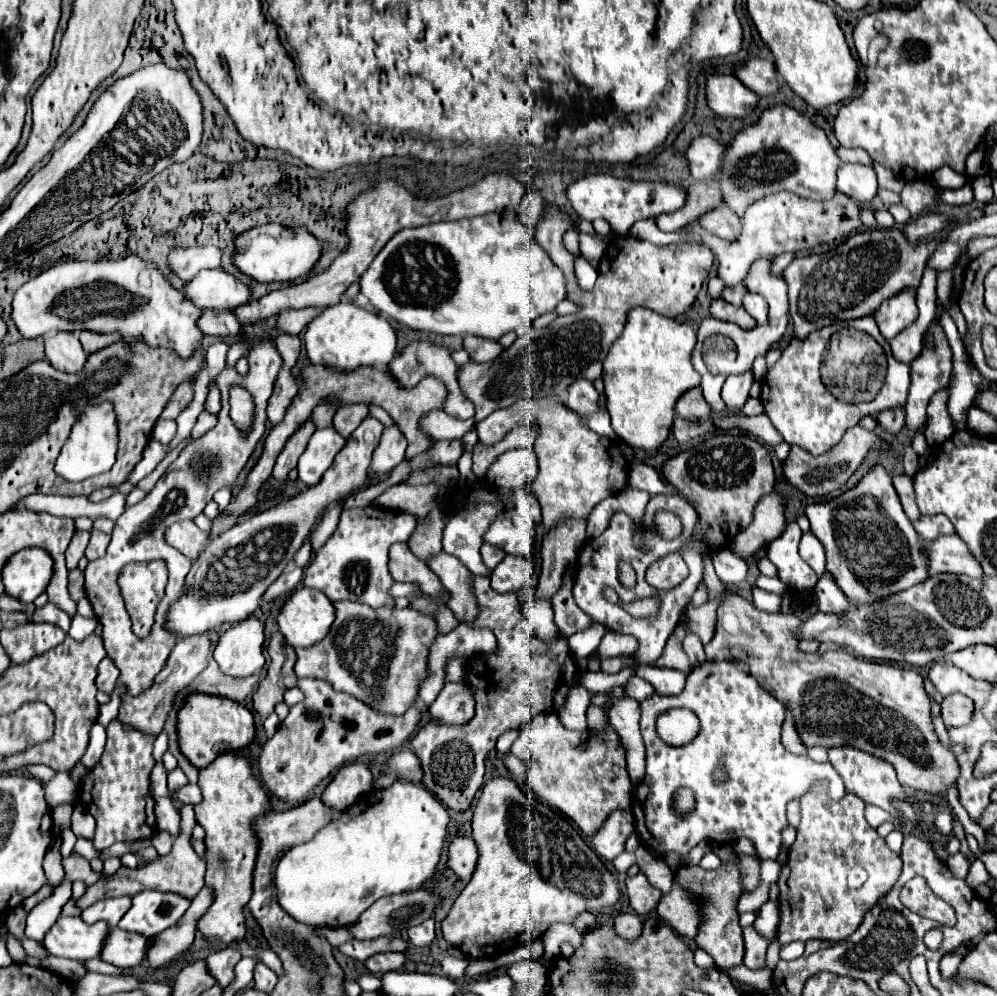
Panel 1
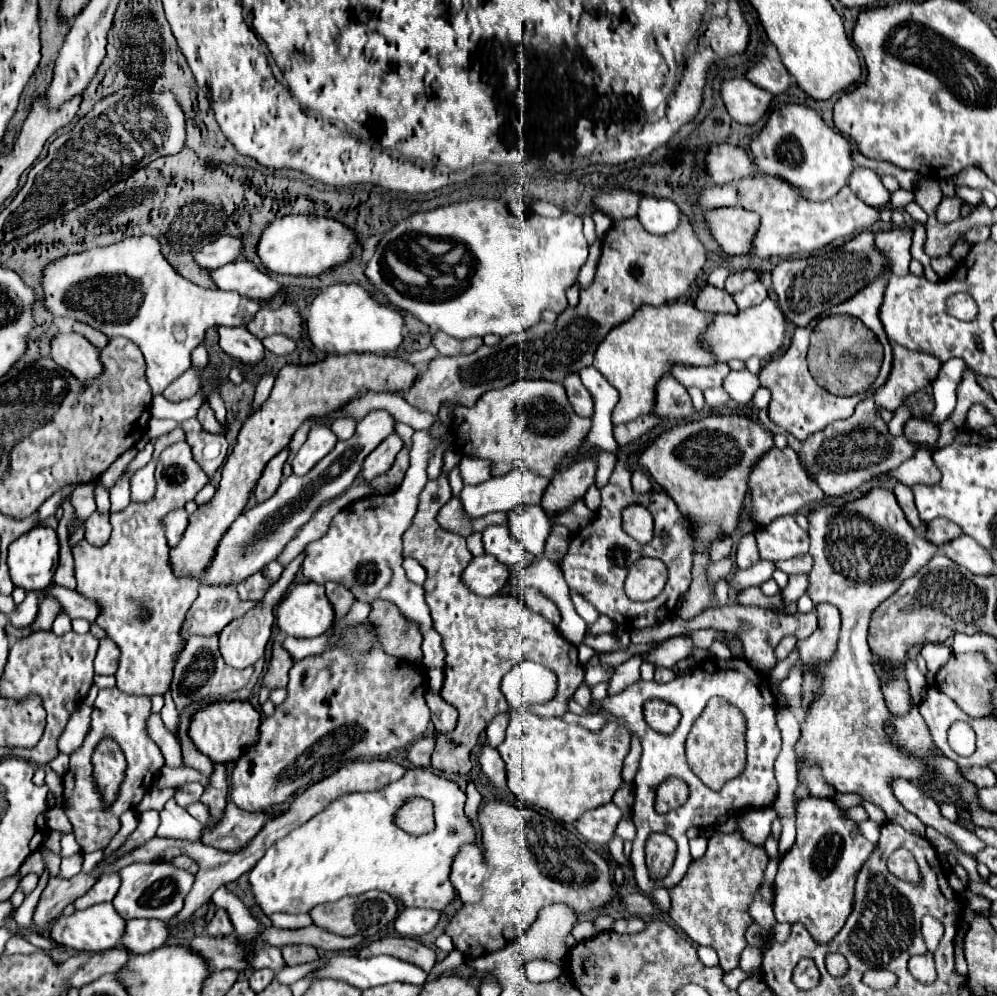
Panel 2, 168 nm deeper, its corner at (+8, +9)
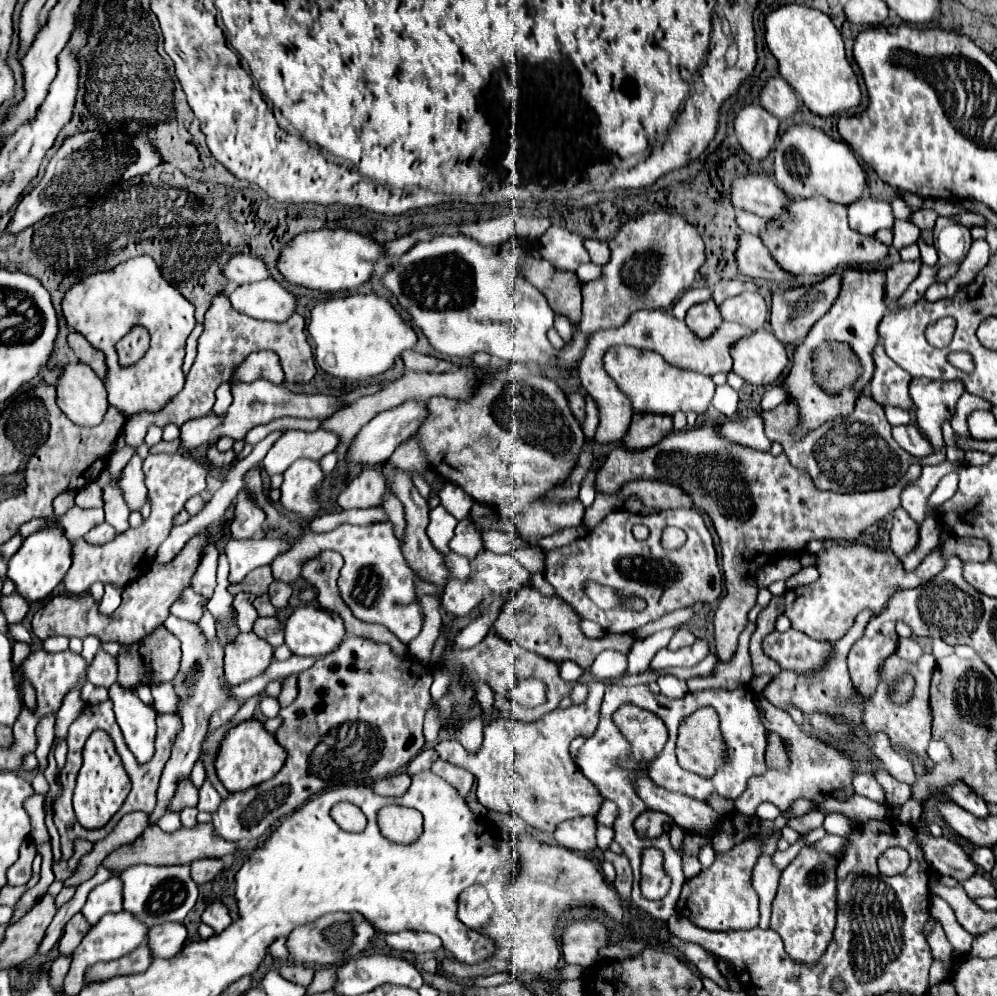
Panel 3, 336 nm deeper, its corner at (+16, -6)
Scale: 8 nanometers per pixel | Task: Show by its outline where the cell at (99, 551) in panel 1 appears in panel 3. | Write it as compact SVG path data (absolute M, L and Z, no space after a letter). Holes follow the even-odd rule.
M102 522L102 524L94 526L94 528L84 536L84 540L90 542L90 544L106 544L106 542L110 542L114 536L116 536L116 530L114 530L110 524Z

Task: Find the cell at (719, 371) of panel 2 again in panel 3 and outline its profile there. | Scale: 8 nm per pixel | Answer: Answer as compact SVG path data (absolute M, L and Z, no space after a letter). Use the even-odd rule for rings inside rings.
M614 346L606 352L604 364L606 372L626 394L626 398L632 404L632 412L636 414L650 412L650 414L672 416L676 410L704 414L714 396L714 382L710 376L692 370L672 368L668 362L662 360L662 356L650 350L638 350L632 346Z

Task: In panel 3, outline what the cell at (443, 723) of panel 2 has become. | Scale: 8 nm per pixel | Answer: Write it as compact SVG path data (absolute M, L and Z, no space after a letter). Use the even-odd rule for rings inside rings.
M588 682L588 698L580 706L566 710L556 708L536 722L496 718L484 728L484 758L468 758L466 750L456 740L446 740L436 746L442 760L470 770L478 778L478 802L488 812L504 812L522 818L528 826L554 832L564 820L578 816L596 816L602 800L596 786L584 780L584 774L570 760L568 746L576 736L592 736L598 724L604 682Z

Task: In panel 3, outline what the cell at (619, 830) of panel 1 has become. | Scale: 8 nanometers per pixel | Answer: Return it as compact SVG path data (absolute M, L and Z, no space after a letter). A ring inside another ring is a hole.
M584 816L584 818L564 820L556 828L554 840L560 846L570 848L574 852L590 852L590 850L594 850L596 848L596 818Z

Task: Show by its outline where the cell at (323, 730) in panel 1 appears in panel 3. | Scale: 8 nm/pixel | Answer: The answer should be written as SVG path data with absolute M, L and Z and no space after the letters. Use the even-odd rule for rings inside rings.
M346 636L344 644L340 644L340 648L332 652L332 656L316 660L312 668L298 674L298 698L288 708L280 710L284 728L276 732L276 740L288 752L284 768L272 780L256 788L230 794L222 802L218 812L212 814L212 826L216 836L240 846L258 844L260 838L264 838L278 820L292 814L310 796L342 784L372 784L406 766L424 746L422 728L426 712L430 708L436 708L438 712L436 702L430 700L430 684L430 666L418 662L410 654L396 654L392 652L390 644L378 644L366 638L362 640L358 636Z

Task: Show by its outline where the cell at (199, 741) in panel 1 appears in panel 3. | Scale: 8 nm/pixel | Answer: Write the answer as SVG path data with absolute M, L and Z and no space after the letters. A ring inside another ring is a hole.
M246 720L226 734L216 758L216 774L230 792L242 792L274 778L284 766L284 760L286 750L276 742L274 734L266 732L262 722Z

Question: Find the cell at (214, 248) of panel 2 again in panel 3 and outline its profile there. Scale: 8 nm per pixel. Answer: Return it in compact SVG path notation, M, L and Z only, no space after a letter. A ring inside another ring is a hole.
M240 254L224 266L224 276L228 280L234 280L236 284L252 284L270 278L270 272L260 258Z

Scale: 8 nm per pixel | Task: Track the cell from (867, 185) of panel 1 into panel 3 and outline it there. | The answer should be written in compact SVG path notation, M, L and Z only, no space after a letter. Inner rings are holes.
M860 198L852 202L848 206L848 218L850 218L850 228L864 236L872 236L880 228L894 226L894 214L890 204L874 198Z

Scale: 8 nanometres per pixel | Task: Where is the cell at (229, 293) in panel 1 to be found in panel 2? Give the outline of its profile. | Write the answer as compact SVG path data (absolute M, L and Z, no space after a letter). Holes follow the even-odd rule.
M238 259L210 271L212 283L224 291L238 291L250 299L268 299L280 291L280 283L258 271L252 263Z

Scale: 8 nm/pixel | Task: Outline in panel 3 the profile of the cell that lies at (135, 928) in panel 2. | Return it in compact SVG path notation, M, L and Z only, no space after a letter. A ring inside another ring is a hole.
M182 922L160 924L160 926L150 928L148 944L152 944L154 958L168 958L182 950L186 936L188 936L188 930Z

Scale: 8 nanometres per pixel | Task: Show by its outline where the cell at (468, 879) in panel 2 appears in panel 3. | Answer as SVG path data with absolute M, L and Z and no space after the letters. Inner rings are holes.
M484 886L470 888L460 898L460 914L458 916L468 928L482 930L490 922L492 914L494 914L494 904L490 902Z

